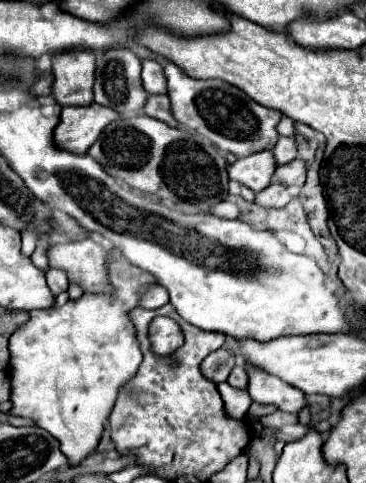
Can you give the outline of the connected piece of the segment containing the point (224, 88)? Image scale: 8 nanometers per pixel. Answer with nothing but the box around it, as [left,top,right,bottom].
[165,62,283,158]

